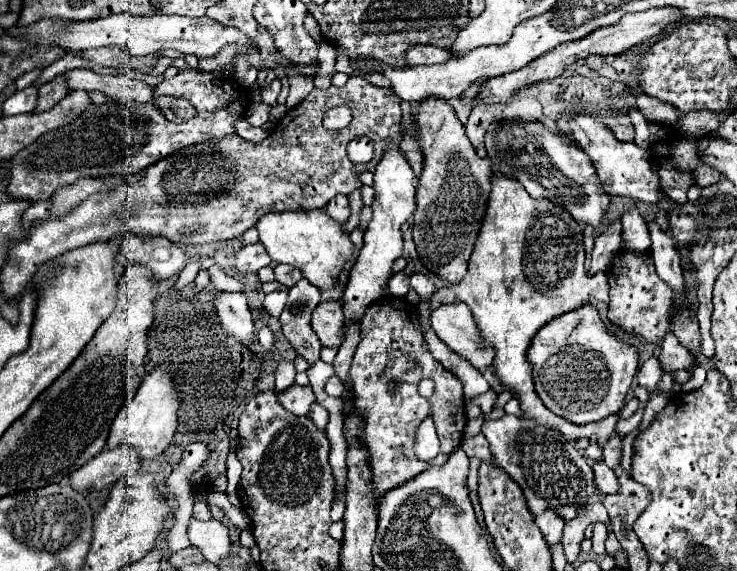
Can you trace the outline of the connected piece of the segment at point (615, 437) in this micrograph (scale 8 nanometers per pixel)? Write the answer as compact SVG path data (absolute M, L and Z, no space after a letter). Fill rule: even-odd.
M612 433L612 437L608 437L608 441L602 445L602 453L604 453L604 463L616 469L622 457L622 437L618 433Z

